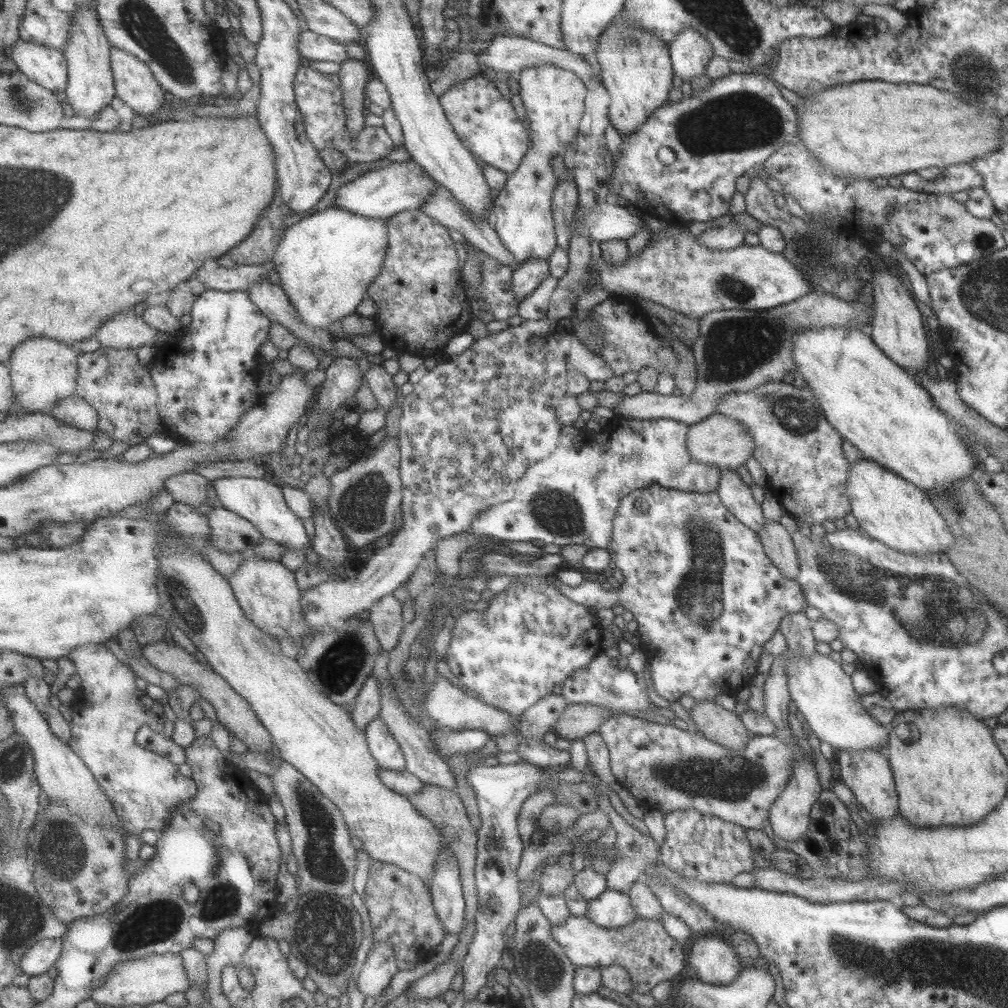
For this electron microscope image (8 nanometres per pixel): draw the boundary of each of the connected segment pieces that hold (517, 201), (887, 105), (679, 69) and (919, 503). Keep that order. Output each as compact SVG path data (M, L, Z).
M549 63L529 67L518 78L519 95L529 118L532 144L518 170L508 175L493 208L492 225L505 246L517 256L517 262L523 265L529 258L548 261L559 247L552 211L559 178L551 168L551 160L554 156L562 156L567 146L575 148L587 89L576 72Z
M882 80L855 81L827 87L803 98L795 108L798 140L837 178L889 178L897 174L916 173L927 167L943 169L947 165L971 164L975 158L999 147L1003 118L995 112L977 112L960 98L929 84L889 83Z
M691 27L679 30L668 49L672 74L686 83L705 74L707 62L713 56L709 41Z
M862 456L850 465L845 492L859 528L897 552L921 557L927 553L945 552L953 543L952 532L927 494L874 460Z

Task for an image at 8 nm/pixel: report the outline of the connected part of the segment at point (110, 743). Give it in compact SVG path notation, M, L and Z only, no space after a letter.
M81 645L73 649L67 659L73 663L74 670L81 678L81 697L74 704L69 745L88 764L129 833L139 836L143 830L163 832L172 824L174 809L190 804L198 795L198 787L192 777L183 776L177 764L173 764L169 758L139 746L135 736L147 724L163 737L173 739L175 722L164 718L165 704L151 699L145 690L137 688L138 674L129 665L123 664L106 645Z

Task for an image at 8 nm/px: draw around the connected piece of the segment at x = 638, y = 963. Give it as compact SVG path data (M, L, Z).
M571 916L558 926L552 926L553 936L563 946L569 958L577 967L589 967L603 970L605 967L619 965L629 973L633 991L639 994L649 994L649 991L657 984L667 980L677 979L686 971L686 948L673 940L658 920L643 919L640 917L631 920L627 925L616 928L600 928L587 917Z

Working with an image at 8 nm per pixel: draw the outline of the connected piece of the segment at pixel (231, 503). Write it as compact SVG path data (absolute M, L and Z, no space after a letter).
M233 476L233 478L219 478L212 481L217 489L219 504L253 522L265 539L269 538L279 542L281 546L289 550L307 550L311 544L311 538L307 534L307 528L303 519L293 512L284 495L283 482L273 478L251 478L245 476Z

